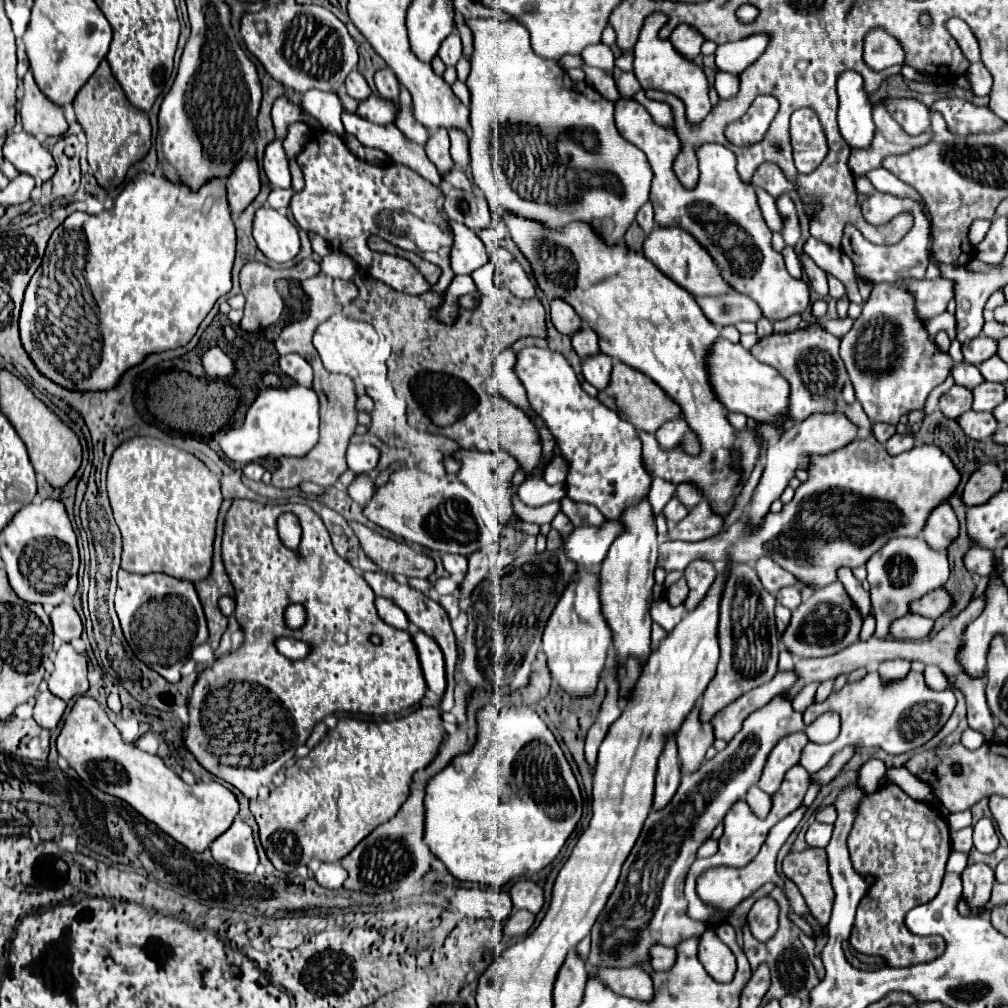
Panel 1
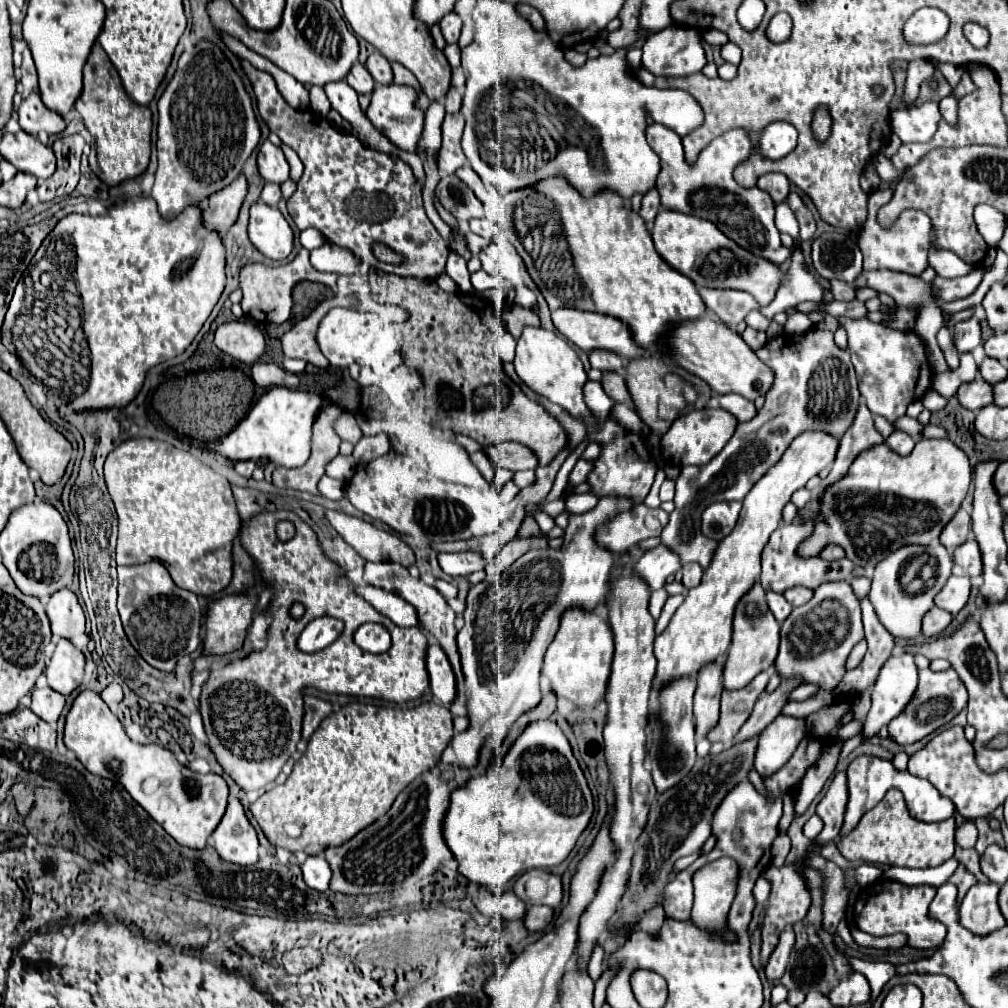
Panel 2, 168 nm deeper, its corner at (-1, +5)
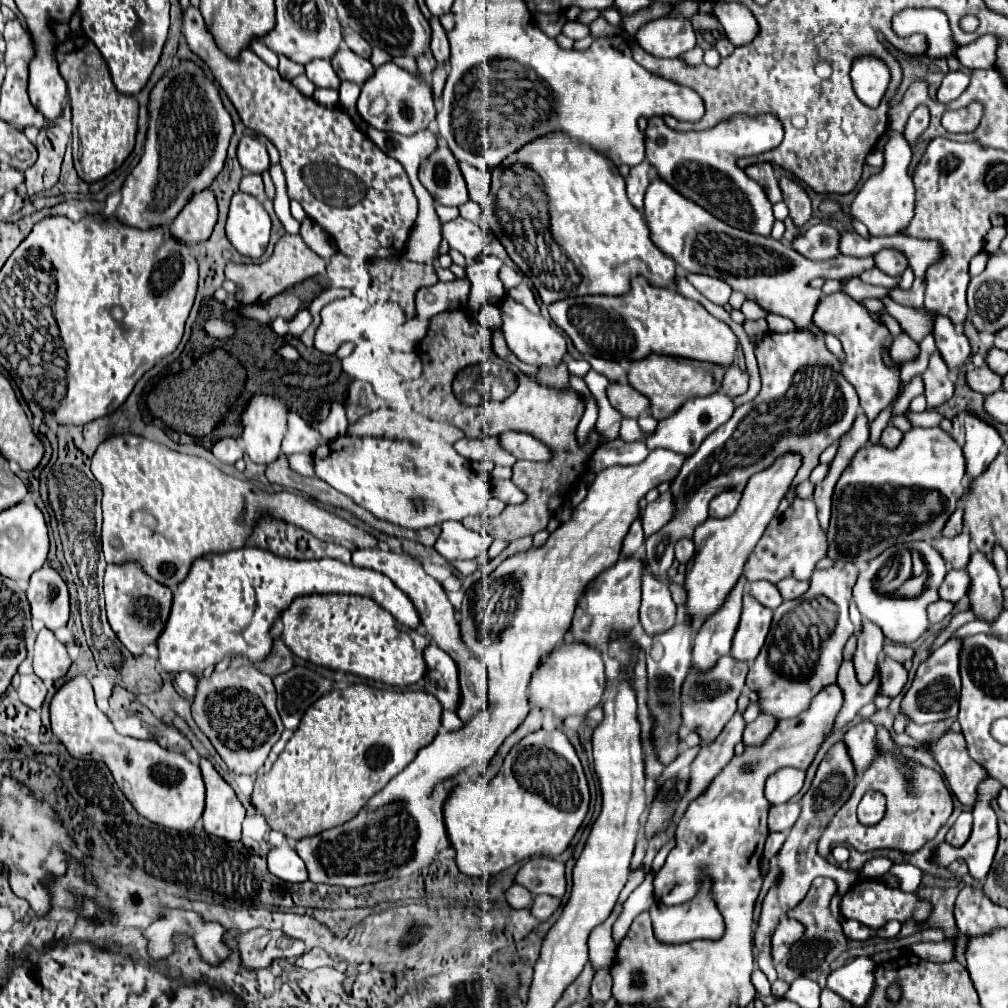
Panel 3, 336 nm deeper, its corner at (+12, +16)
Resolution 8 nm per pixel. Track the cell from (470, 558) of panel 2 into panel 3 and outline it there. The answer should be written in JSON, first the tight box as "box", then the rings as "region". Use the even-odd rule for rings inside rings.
{"box":[435,522,491,562],"region":[[[445,522],[441,528],[443,532],[435,542],[435,550],[447,562],[479,558],[491,544],[491,538],[485,532],[467,530],[461,522]]]}

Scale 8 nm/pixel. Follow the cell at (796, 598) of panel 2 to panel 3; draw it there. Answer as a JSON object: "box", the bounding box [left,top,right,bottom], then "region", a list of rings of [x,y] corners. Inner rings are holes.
{"box":[777,578,809,600],"region":[[[785,578],[781,582],[777,582],[777,588],[783,596],[783,600],[795,600],[799,596],[803,596],[809,588],[809,582],[801,582],[801,580],[793,580],[793,578]]]}

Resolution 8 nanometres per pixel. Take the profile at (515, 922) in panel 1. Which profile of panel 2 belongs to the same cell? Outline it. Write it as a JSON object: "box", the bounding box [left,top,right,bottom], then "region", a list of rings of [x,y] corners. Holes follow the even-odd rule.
{"box":[524,905,554,933],"region":[[[542,905],[542,907],[528,907],[526,917],[524,917],[524,925],[526,925],[526,929],[530,933],[542,931],[542,929],[548,927],[552,917],[554,917],[554,909],[552,907],[546,907],[546,905]]]}

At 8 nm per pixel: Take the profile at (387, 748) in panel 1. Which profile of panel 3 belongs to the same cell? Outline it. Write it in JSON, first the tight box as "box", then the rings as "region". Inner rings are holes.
{"box":[251,684,441,840],"region":[[[367,684],[333,690],[321,696],[321,700],[305,712],[299,728],[293,732],[273,768],[255,780],[251,804],[265,816],[271,830],[279,830],[291,840],[315,836],[317,832],[343,824],[355,818],[367,800],[383,790],[423,746],[431,744],[441,726],[441,712],[441,702],[429,692],[393,692]]]}

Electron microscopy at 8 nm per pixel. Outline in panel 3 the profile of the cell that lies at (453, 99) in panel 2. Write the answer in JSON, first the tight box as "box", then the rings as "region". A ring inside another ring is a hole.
{"box":[417,52,437,78],"region":[[[427,52],[425,56],[419,56],[419,58],[417,58],[417,66],[419,66],[419,72],[421,72],[425,78],[431,78],[431,76],[433,76],[431,72],[437,68],[437,62],[435,62],[433,54]]]}

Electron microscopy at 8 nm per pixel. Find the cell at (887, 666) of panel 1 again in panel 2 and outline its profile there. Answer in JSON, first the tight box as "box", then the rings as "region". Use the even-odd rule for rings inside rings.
{"box":[864,653,918,737],"region":[[[910,653],[892,655],[874,685],[872,707],[866,717],[864,735],[872,737],[880,731],[882,725],[890,723],[890,719],[898,717],[900,711],[910,703],[918,685],[918,671],[914,665],[914,657]]]}

